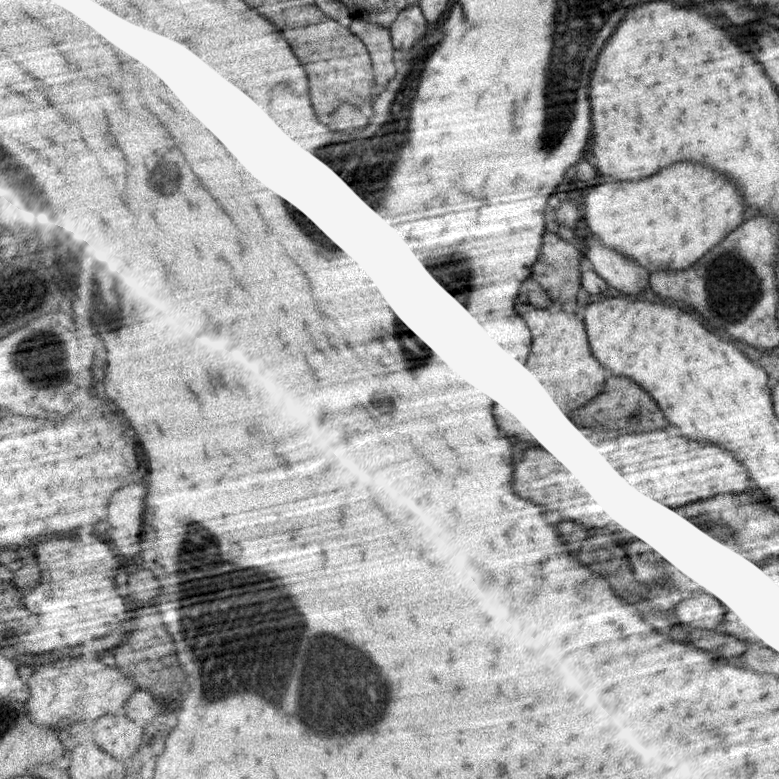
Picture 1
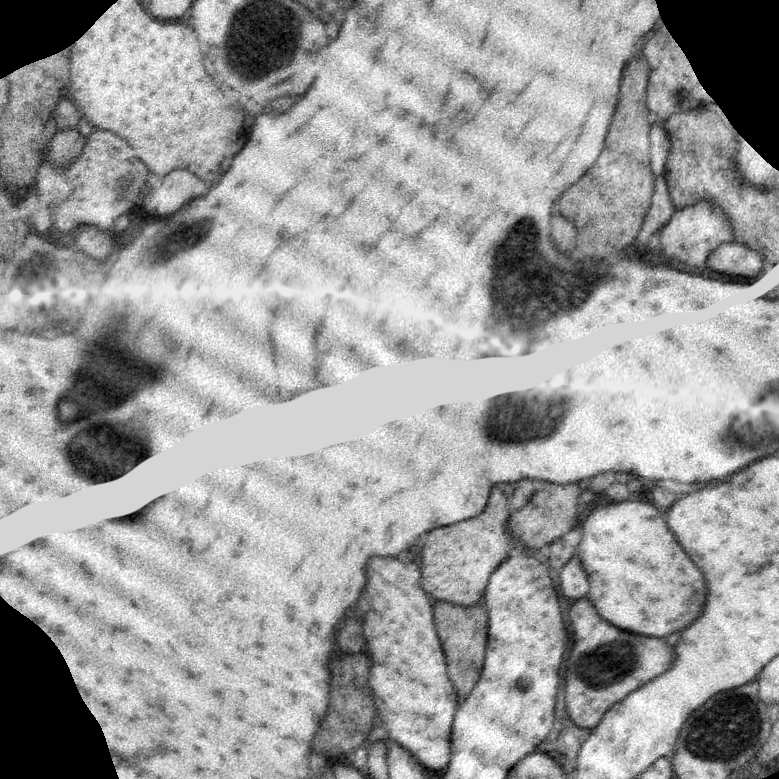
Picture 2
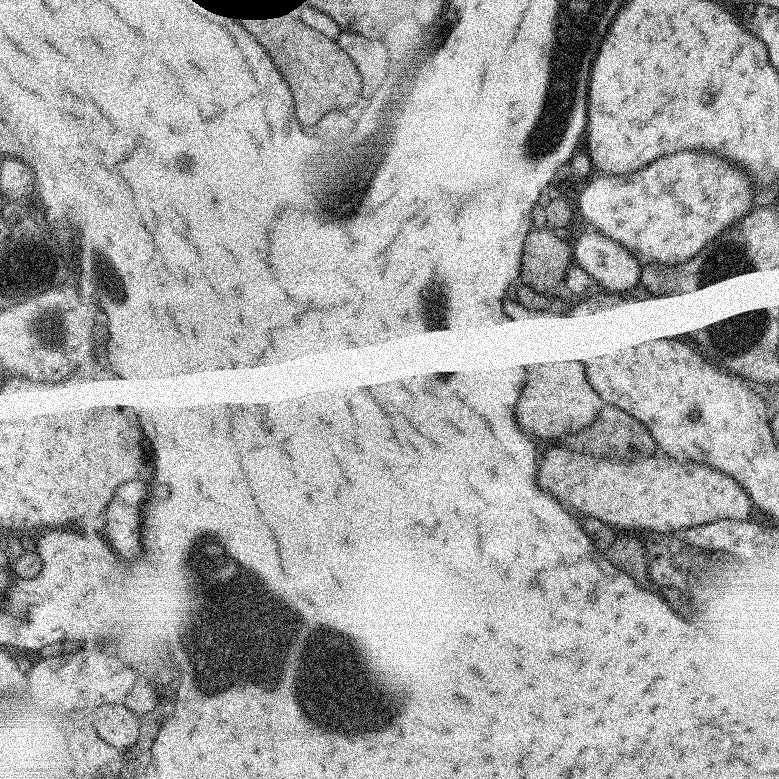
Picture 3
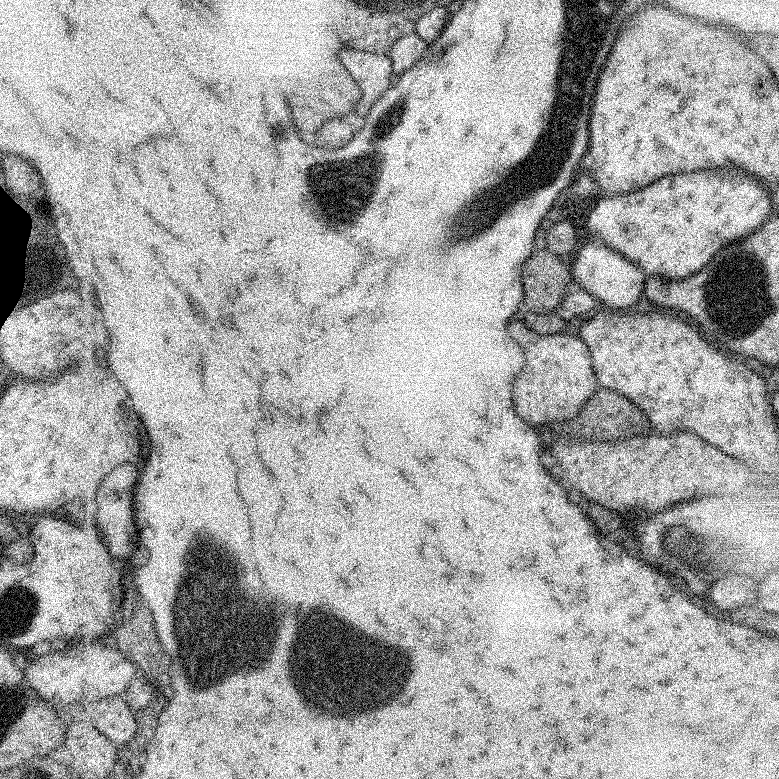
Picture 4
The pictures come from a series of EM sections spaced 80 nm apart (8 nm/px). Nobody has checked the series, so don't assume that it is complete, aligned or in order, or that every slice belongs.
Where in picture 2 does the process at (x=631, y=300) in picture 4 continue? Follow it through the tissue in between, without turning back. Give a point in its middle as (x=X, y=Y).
(x=573, y=584)

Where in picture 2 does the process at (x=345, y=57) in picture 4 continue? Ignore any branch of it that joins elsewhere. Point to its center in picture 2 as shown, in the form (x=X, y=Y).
(x=662, y=210)

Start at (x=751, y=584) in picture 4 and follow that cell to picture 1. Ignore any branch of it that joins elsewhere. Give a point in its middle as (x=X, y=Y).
(x=703, y=612)

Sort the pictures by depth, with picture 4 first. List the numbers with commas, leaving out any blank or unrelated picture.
4, 3, 1, 2

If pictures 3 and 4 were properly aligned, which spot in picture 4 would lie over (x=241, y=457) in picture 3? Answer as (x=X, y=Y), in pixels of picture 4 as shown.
(x=237, y=437)

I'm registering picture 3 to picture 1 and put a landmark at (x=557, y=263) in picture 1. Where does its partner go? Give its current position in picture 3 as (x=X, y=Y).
(x=546, y=263)

